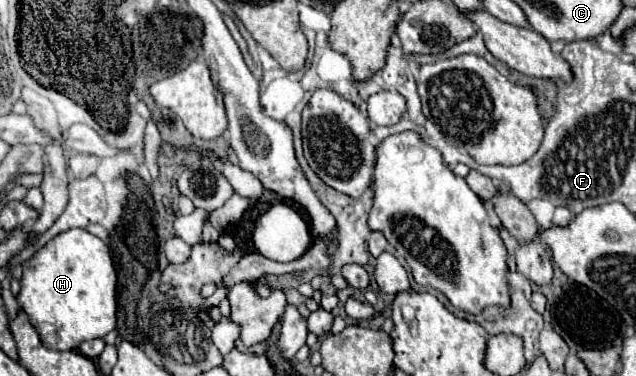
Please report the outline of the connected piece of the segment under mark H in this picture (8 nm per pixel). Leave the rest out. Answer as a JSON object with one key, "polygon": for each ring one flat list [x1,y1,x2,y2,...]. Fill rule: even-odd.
{"polygon":[[86,229,58,233,24,263,16,299,48,349,72,351,82,341,104,337,116,329,116,271,108,245]]}

